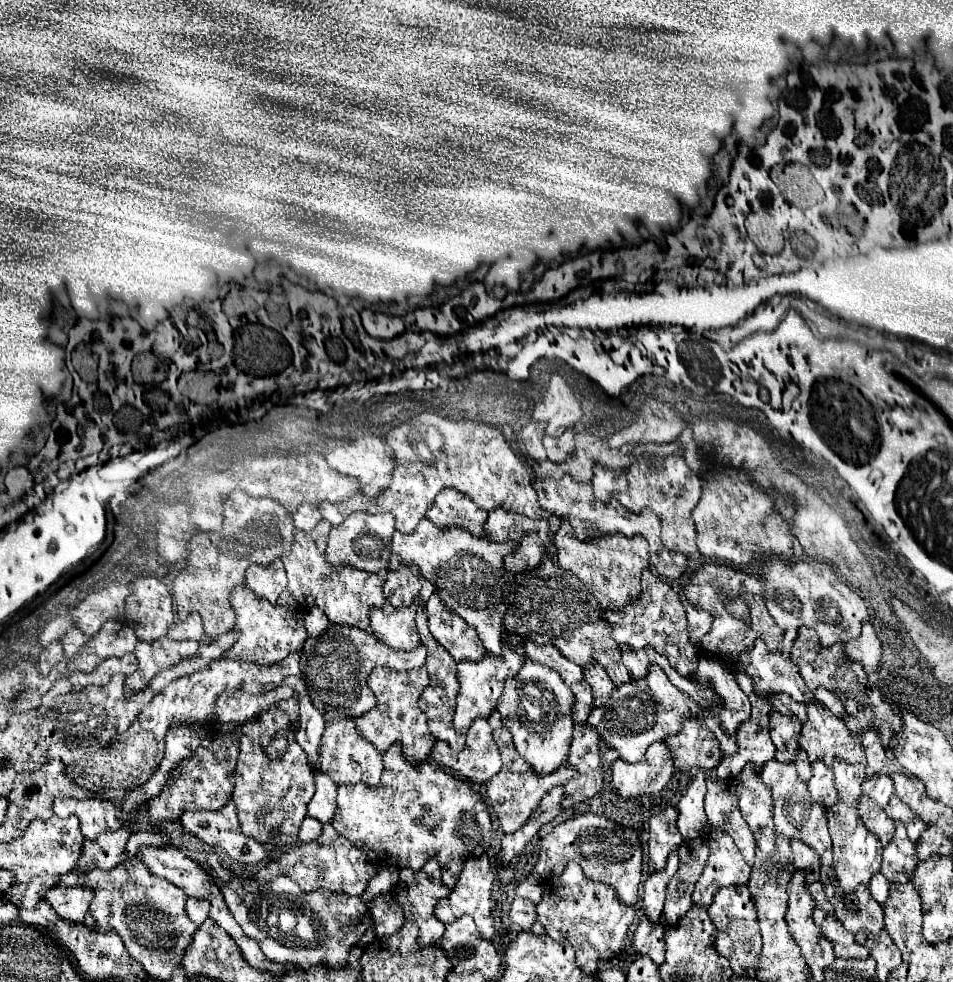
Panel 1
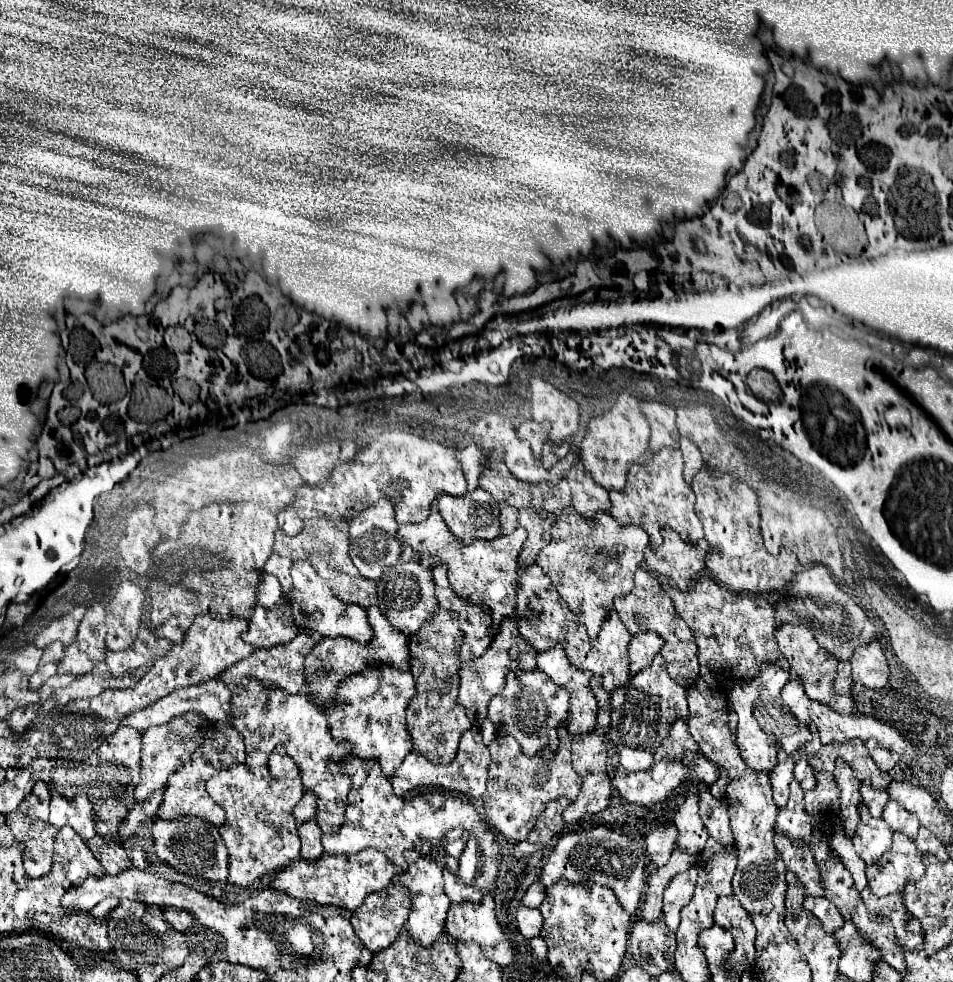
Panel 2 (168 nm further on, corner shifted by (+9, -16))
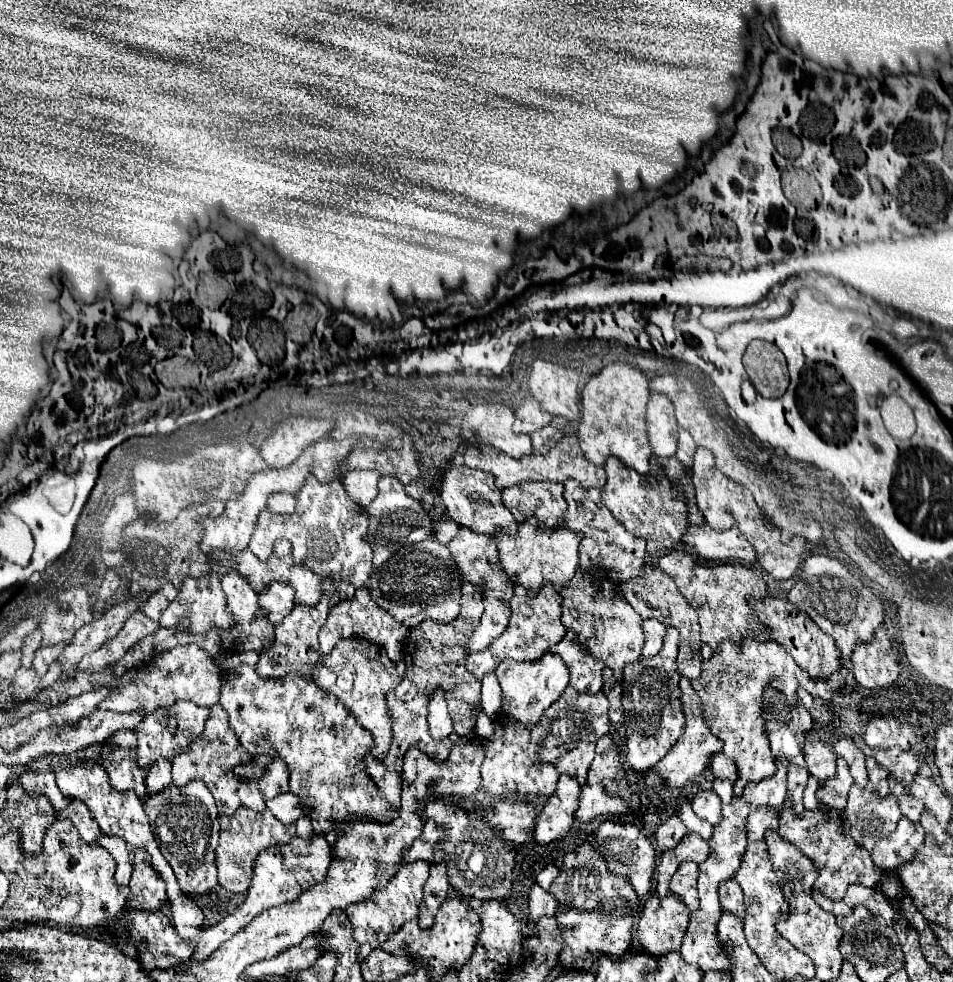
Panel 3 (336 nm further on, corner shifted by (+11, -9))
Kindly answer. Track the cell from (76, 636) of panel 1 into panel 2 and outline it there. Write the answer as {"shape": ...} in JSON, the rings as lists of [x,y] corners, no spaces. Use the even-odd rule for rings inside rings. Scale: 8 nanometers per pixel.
{"shape":[[[52,642],[50,646],[44,648],[44,654],[42,654],[42,664],[48,664],[48,662],[60,662],[64,658],[64,644],[62,642]]]}

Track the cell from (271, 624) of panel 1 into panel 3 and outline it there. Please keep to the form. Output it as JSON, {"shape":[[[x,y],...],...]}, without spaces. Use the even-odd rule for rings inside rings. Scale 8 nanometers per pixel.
{"shape":[[[274,583],[260,595],[260,607],[266,617],[276,625],[280,623],[290,609],[294,607],[294,589],[286,583]]]}

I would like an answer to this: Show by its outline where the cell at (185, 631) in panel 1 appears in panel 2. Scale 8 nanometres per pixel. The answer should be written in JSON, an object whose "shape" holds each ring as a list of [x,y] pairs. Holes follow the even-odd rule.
{"shape":[[[170,618],[166,624],[162,624],[160,628],[156,628],[154,634],[156,634],[158,638],[166,638],[166,640],[170,640],[172,644],[178,644],[178,642],[184,638],[184,632],[180,630],[176,618]]]}

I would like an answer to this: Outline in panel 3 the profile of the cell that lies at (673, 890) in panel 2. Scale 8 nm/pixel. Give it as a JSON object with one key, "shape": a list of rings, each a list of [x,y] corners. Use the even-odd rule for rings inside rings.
{"shape":[[[684,861],[670,881],[670,891],[680,895],[690,911],[698,909],[696,879],[698,879],[698,865],[694,861]]]}

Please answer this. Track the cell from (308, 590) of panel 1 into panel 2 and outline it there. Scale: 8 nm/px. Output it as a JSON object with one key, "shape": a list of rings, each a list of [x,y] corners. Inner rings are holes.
{"shape":[[[312,518],[312,520],[306,520],[304,522],[306,526],[302,528],[302,532],[298,536],[284,536],[282,530],[276,532],[276,542],[274,542],[274,552],[270,554],[268,562],[264,564],[264,572],[270,572],[270,574],[276,574],[280,584],[282,584],[282,594],[286,598],[286,594],[292,590],[292,580],[290,580],[290,562],[298,562],[298,560],[306,560],[314,566],[314,570],[320,574],[320,578],[326,580],[326,584],[332,588],[334,596],[340,598],[342,602],[350,604],[350,602],[356,602],[360,604],[362,608],[368,608],[368,604],[376,606],[378,604],[378,592],[376,592],[376,582],[372,580],[364,580],[358,572],[358,568],[352,564],[350,556],[348,556],[348,520],[328,520],[328,518]]]}

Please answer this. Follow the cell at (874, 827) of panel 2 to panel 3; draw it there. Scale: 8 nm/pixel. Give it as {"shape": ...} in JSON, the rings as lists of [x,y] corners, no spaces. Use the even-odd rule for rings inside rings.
{"shape":[[[870,783],[866,787],[852,785],[846,805],[846,821],[850,835],[860,847],[872,851],[880,839],[896,829],[900,817],[902,813],[894,795],[878,797]]]}

